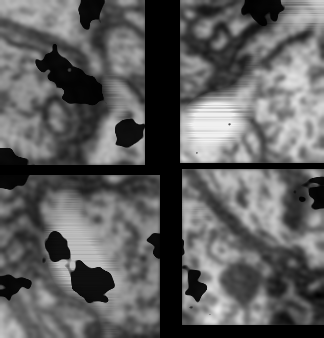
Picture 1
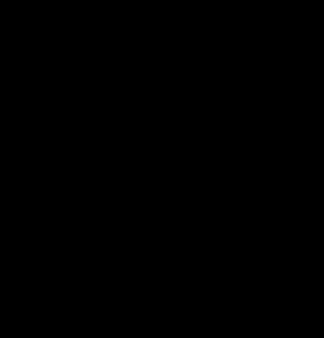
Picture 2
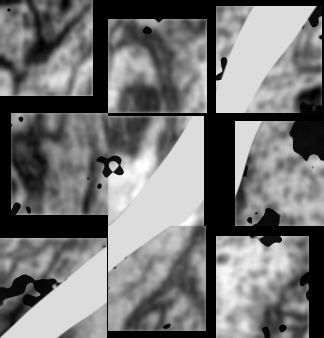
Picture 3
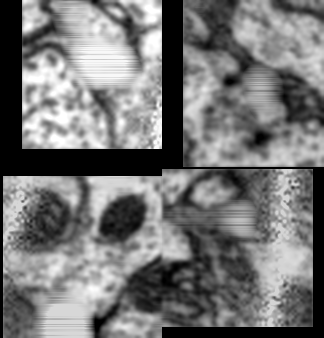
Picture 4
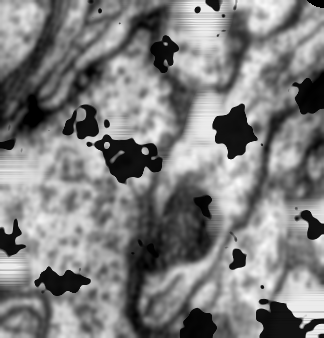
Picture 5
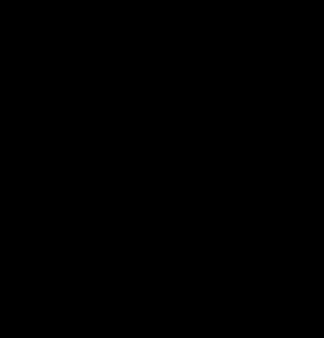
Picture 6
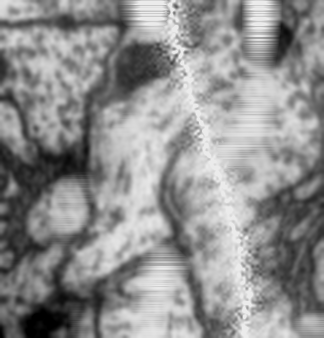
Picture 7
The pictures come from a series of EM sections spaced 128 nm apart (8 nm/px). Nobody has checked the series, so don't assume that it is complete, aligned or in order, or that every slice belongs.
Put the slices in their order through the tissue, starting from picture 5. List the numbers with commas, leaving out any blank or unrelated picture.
5, 3, 7, 1, 4

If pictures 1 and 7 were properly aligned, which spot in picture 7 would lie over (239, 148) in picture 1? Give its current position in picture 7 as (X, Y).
(121, 122)

